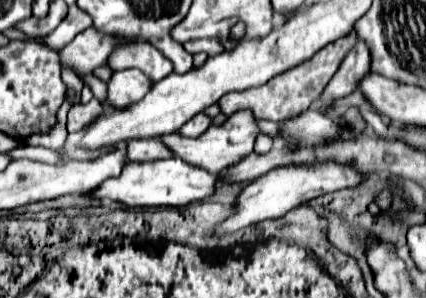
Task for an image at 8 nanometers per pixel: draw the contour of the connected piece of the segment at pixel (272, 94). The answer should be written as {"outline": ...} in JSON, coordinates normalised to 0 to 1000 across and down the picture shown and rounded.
{"outline":[[[812,114],[812,121],[775,141],[756,168],[746,168],[728,201],[718,201],[718,208],[709,208],[709,215],[700,215],[700,221],[690,221],[690,228],[643,255],[643,262],[634,262],[624,282],[531,315],[512,342],[516,376],[526,389],[545,389],[559,369],[587,362],[596,376],[596,389],[606,389],[615,403],[638,403],[638,409],[653,409],[653,416],[662,416],[667,403],[685,403],[685,396],[704,389],[709,376],[718,376],[728,362],[728,349],[737,336],[751,329],[756,302],[765,295],[775,262],[789,248],[789,235],[798,228],[798,215],[812,195],[812,181],[831,161],[831,148],[836,148],[836,128],[826,114]]]}

